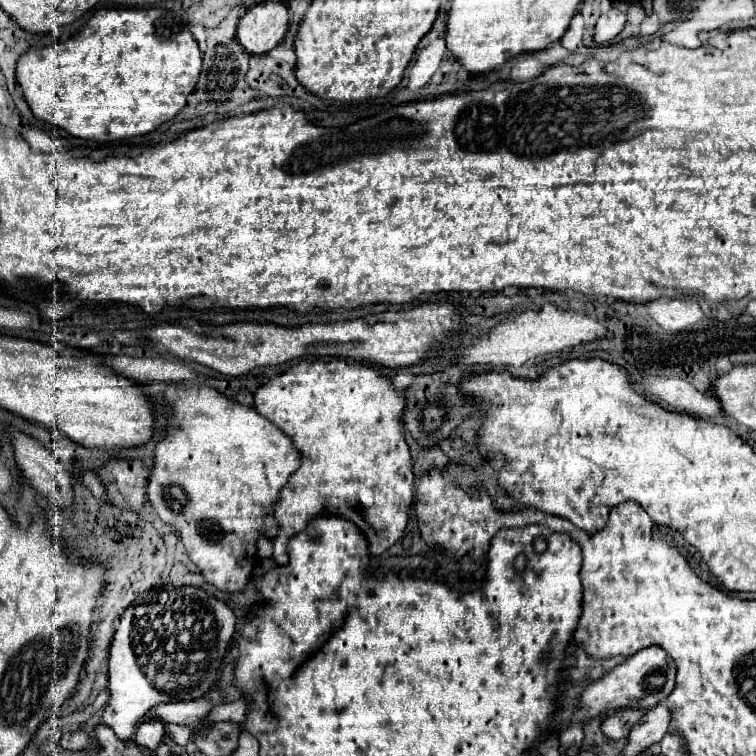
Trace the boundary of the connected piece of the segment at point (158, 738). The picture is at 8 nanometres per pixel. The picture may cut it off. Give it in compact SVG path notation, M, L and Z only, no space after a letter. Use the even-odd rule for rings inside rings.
M145 719L143 723L139 723L139 727L135 731L135 743L139 747L151 749L151 751L155 751L159 747L163 737L165 737L165 725L155 719Z

